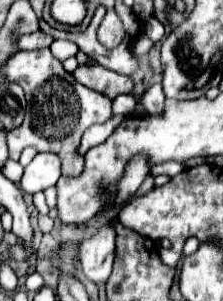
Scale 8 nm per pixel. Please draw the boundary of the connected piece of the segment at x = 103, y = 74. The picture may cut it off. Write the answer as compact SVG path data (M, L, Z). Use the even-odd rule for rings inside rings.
M81 65L75 69L73 77L83 83L85 87L99 91L103 95L107 95L109 99L115 99L121 93L131 93L133 91L133 79L131 77L123 77L117 75L101 65Z

